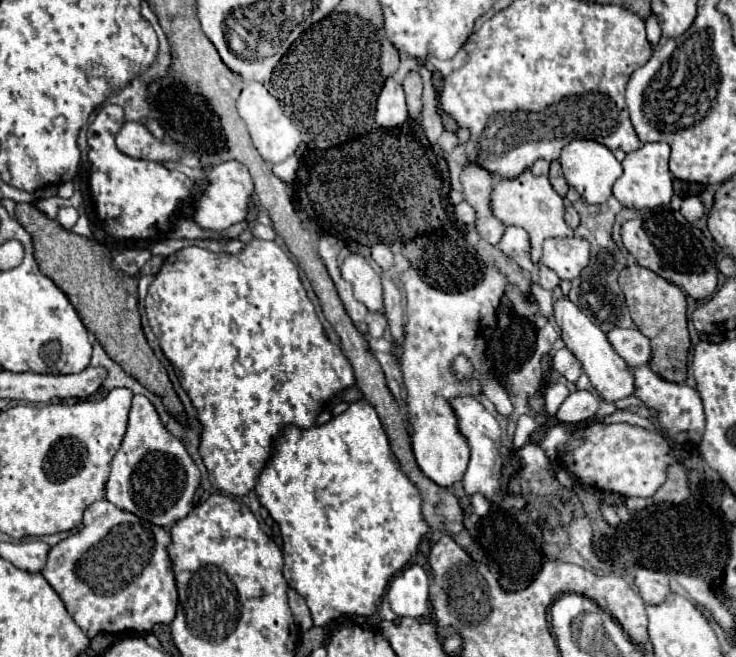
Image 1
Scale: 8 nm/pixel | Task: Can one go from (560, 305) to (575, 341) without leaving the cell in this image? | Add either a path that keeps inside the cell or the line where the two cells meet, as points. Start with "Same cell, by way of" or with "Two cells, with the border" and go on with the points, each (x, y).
Same cell, by way of (565, 317), (572, 331)

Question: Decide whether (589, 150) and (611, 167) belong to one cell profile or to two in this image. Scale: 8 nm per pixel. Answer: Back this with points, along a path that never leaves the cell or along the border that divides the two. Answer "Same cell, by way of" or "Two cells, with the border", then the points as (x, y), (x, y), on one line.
Same cell, by way of (599, 160)

